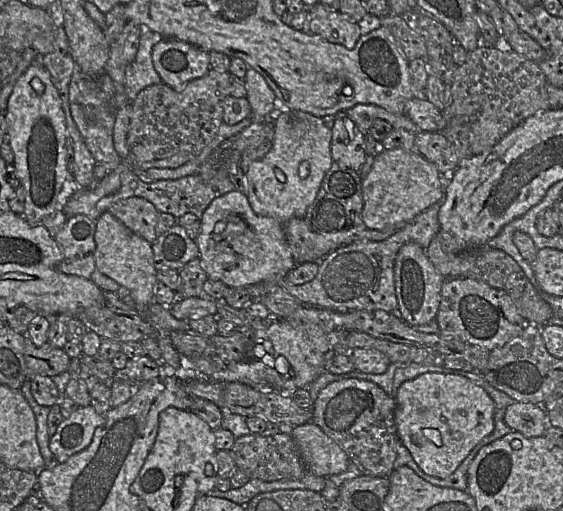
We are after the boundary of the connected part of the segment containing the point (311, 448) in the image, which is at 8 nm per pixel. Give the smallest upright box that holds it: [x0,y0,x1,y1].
[291,422,350,477]

